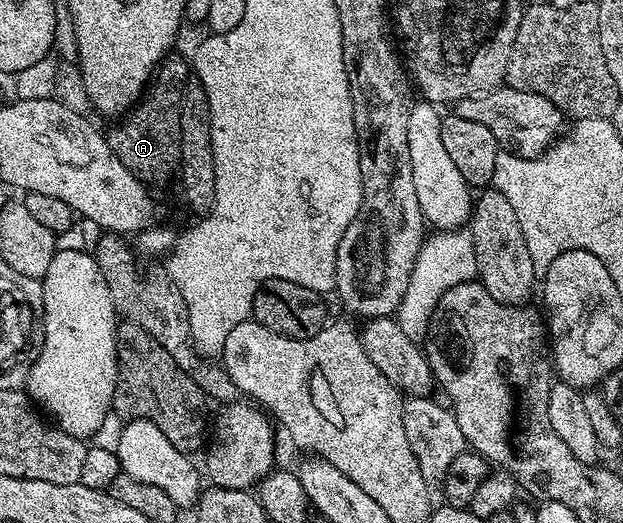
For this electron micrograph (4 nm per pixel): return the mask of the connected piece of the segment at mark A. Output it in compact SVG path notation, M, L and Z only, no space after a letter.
M177 51L170 52L157 64L157 69L149 78L149 84L141 94L140 101L107 129L109 146L115 159L119 159L119 163L123 163L127 171L134 173L143 182L165 181L172 173L174 176L178 172L181 163L179 115L183 87L189 80L190 62L186 58L184 61Z

